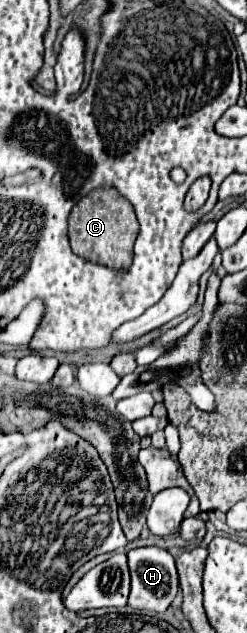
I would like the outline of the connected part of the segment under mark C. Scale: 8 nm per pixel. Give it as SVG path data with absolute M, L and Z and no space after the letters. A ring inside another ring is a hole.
M111 186L97 188L83 196L69 216L69 240L75 254L95 264L111 268L127 268L133 260L133 242L137 240L139 224L133 206Z

